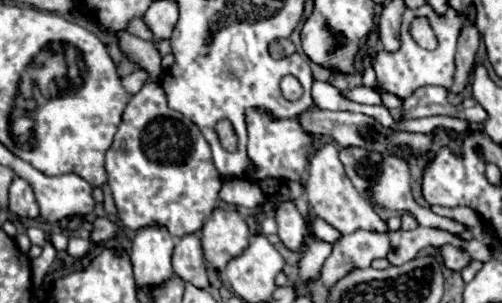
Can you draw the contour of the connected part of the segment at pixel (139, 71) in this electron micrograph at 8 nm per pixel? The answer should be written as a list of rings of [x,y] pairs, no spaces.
[[[136,68],[132,74],[128,74],[128,76],[124,76],[122,78],[122,86],[130,92],[130,94],[136,94],[146,82],[148,82],[148,72],[144,70],[144,68]]]

